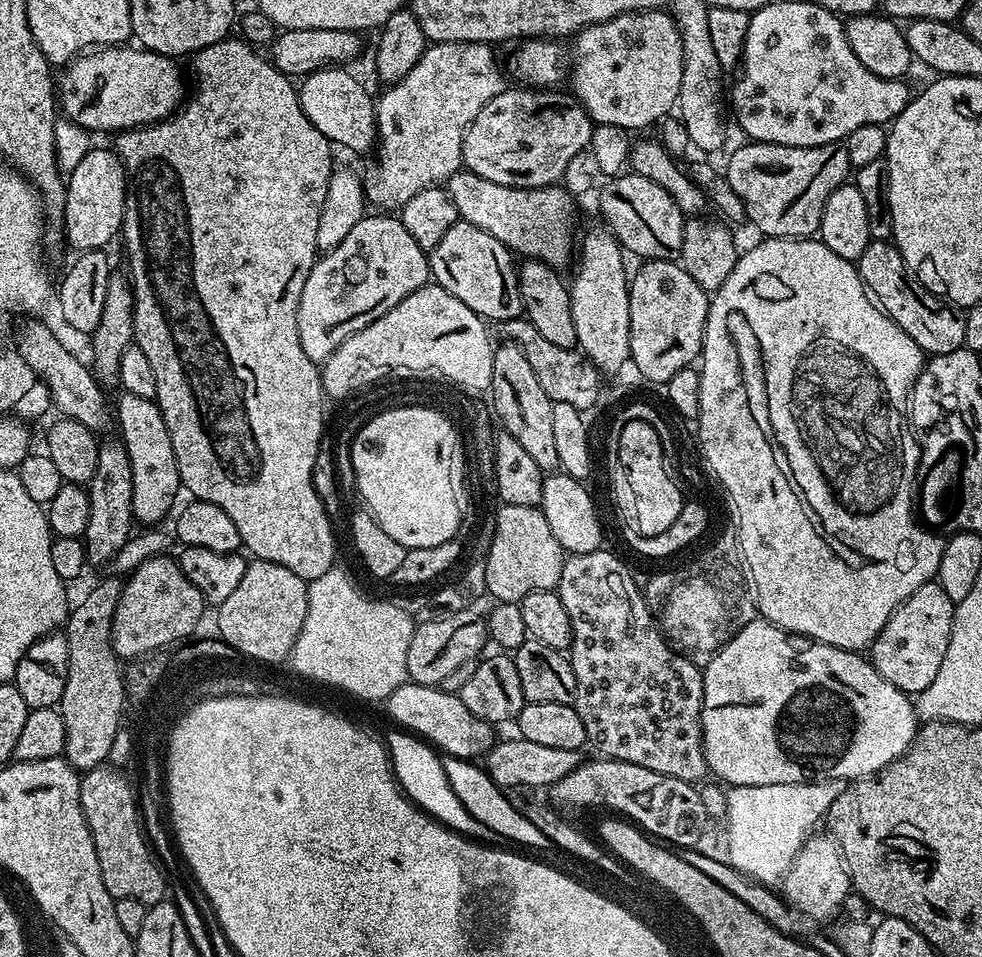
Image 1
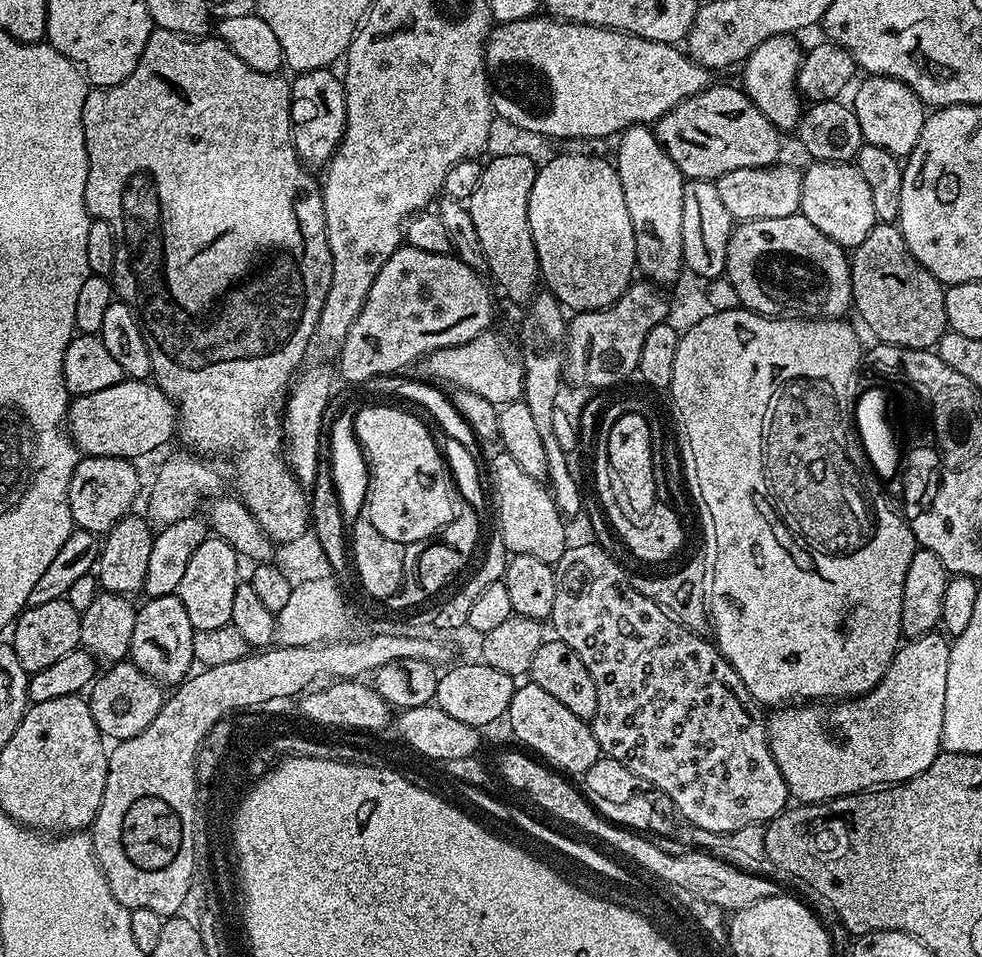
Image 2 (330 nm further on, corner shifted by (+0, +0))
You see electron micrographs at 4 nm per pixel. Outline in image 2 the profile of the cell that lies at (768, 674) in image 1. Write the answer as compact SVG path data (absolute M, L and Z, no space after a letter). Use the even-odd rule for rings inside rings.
M933 630L925 636L913 636L907 642L901 643L896 649L896 657L886 674L870 689L865 696L857 696L835 702L808 702L803 706L784 706L767 717L768 745L772 751L774 762L778 762L778 770L782 770L782 778L786 778L786 786L793 797L797 796L800 802L823 802L834 800L837 796L848 796L851 792L875 790L881 786L902 784L905 780L914 778L925 772L934 762L934 758L942 751L942 718L946 714L946 669L950 667L950 650L952 649L949 637L943 631Z

